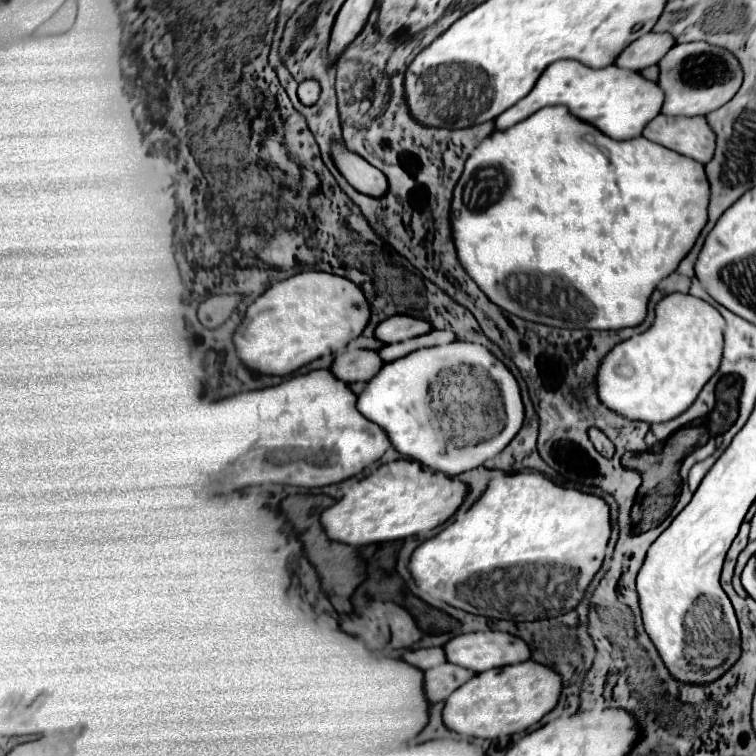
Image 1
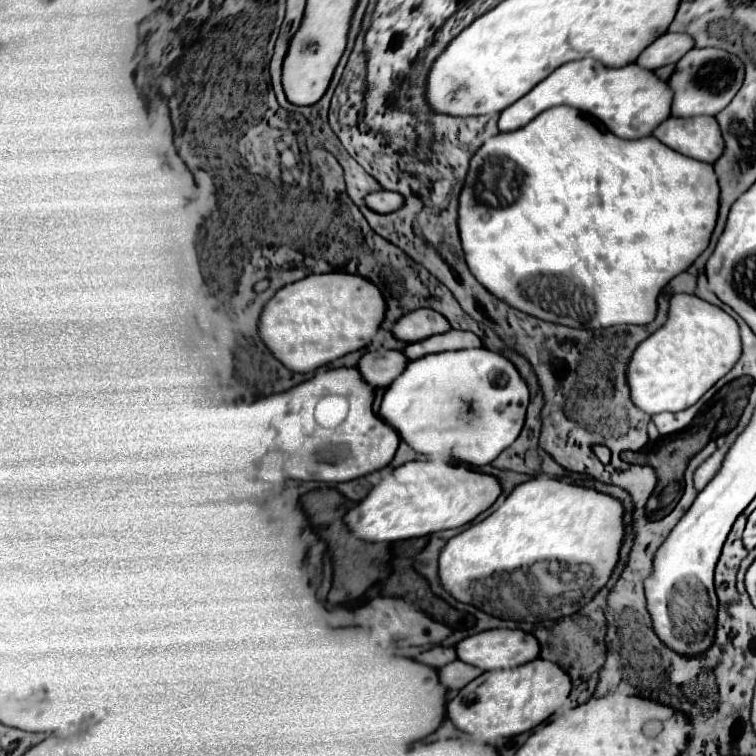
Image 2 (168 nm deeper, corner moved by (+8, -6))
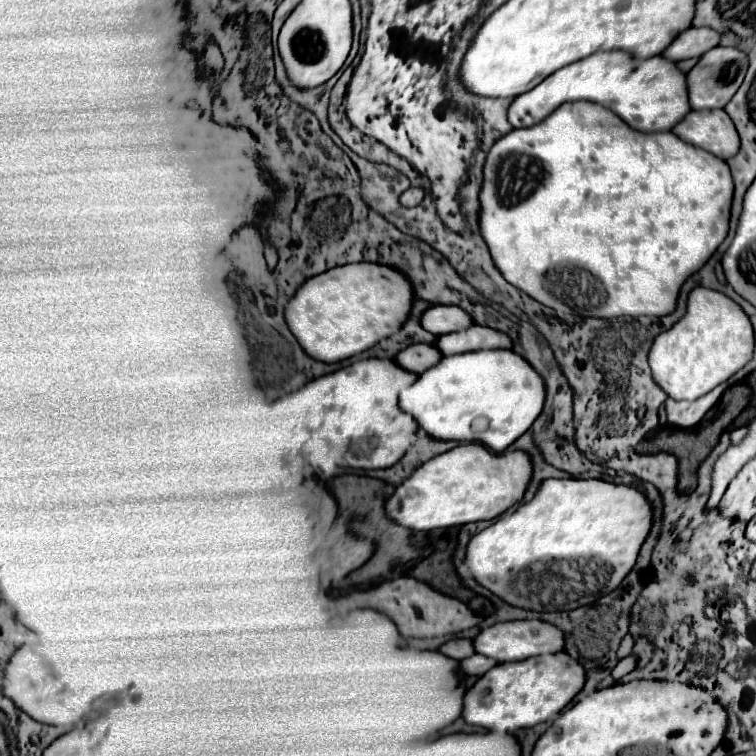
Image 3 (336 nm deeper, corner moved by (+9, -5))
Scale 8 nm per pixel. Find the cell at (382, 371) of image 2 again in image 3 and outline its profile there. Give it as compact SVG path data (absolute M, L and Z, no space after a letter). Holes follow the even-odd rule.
M413 344L405 350L401 350L395 356L395 362L409 372L421 374L421 372L425 372L425 368L433 368L433 364L437 364L437 360L441 360L441 356L443 354L437 352L437 348L433 348L431 344Z

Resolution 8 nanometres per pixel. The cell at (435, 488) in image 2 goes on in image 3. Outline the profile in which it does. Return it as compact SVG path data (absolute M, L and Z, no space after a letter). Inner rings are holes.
M463 444L425 462L403 484L399 484L395 494L387 500L387 512L397 524L411 530L435 530L435 528L461 526L477 520L491 520L507 512L513 504L521 502L531 482L531 476L533 476L533 462L531 456L523 450L497 454L489 452L489 448L485 448L483 444Z

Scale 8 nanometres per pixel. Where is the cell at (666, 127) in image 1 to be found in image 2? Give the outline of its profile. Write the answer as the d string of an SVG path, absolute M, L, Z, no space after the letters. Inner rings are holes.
M668 117L652 135L670 149L704 163L714 163L722 153L722 135L714 117Z

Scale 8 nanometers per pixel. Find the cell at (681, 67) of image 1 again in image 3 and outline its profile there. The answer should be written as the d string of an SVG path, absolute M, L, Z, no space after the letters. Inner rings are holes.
M717 46L709 50L699 64L687 74L687 84L689 84L689 102L693 110L703 110L703 108L725 108L725 104L733 98L733 94L739 90L745 72L747 72L747 56L745 52L737 48L725 48Z

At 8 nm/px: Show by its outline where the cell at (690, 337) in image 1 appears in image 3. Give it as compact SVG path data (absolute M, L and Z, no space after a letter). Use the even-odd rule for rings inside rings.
M699 286L689 294L687 314L655 338L649 366L657 384L673 400L697 400L739 372L753 358L753 348L753 326L745 310L729 296Z

